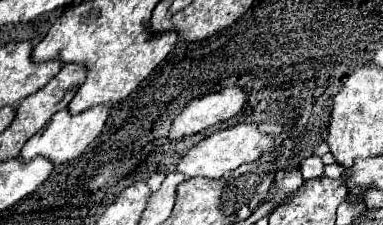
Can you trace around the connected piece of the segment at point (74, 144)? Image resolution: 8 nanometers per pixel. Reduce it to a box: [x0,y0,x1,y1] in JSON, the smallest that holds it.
[20,105,110,165]

